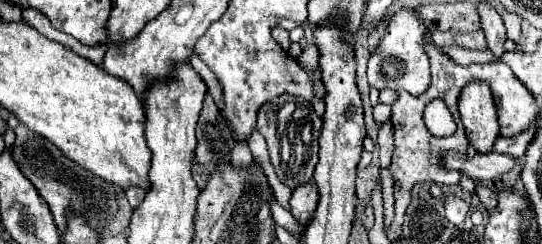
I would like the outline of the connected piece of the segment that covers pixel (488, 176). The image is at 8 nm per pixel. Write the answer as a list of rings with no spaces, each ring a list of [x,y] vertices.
[[[450,152],[450,156],[446,156],[444,164],[448,168],[458,168],[468,178],[492,180],[492,178],[498,178],[498,176],[510,172],[516,164],[516,158],[498,154],[498,152],[490,152],[490,154],[474,154],[470,160],[468,156],[458,156],[458,152]]]

